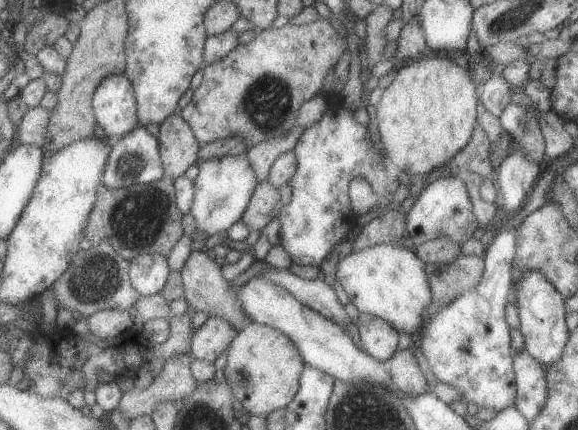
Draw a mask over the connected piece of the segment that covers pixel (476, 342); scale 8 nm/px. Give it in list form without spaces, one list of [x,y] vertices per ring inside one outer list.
[[[518,228],[493,232],[488,239],[487,270],[484,281],[474,291],[458,297],[446,311],[430,318],[417,343],[429,362],[429,369],[440,382],[450,383],[466,397],[464,402],[500,413],[517,401],[510,325],[506,323],[508,291],[517,258]]]

